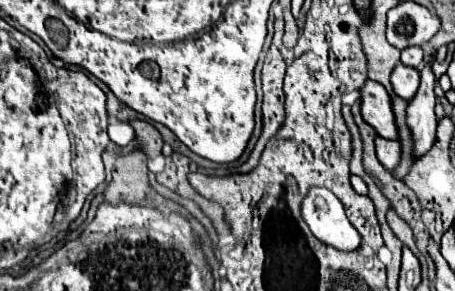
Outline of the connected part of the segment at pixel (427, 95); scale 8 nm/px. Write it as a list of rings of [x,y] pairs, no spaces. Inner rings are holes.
[[[425,62],[421,68],[421,86],[407,106],[407,124],[415,138],[415,156],[423,156],[435,142],[437,130],[435,116],[437,96],[433,92],[435,84],[437,80],[433,74],[433,62]]]

